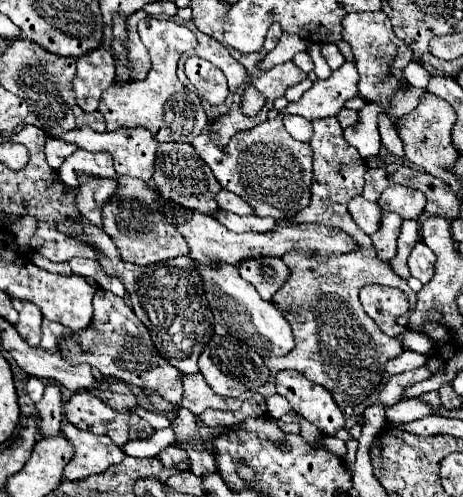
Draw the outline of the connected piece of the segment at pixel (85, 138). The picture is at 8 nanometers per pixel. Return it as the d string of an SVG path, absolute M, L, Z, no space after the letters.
M76 128L70 130L66 134L62 134L62 140L66 142L74 142L78 144L78 148L90 150L90 152L108 152L112 154L114 160L114 170L116 174L124 174L124 176L134 176L140 180L150 182L152 180L152 172L154 172L154 156L156 156L156 148L158 148L158 140L154 140L154 136L150 136L150 132L146 132L146 128L120 128L118 132L92 132L90 128Z

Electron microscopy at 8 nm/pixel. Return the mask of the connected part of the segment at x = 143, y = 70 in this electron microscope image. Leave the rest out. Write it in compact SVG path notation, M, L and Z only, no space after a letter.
M139 10L128 18L128 44L126 46L128 46L132 80L142 80L150 72L150 54L146 52L137 30L138 22L145 17L149 15L144 10Z

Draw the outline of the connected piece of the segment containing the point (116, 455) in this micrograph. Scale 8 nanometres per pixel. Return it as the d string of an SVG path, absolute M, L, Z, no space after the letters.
M70 422L62 424L60 432L74 444L76 452L70 464L64 468L66 480L82 480L118 464L126 458L120 446L116 446L108 436L96 436L92 432L74 428Z

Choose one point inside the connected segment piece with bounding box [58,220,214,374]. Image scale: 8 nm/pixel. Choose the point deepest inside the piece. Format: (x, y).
(180, 331)

